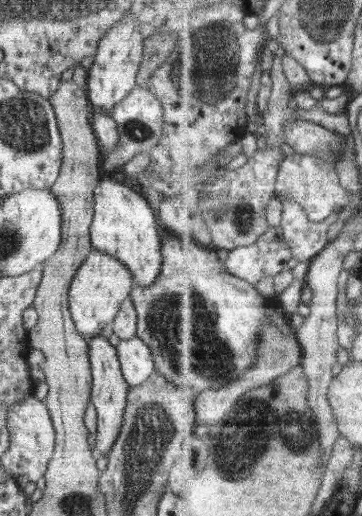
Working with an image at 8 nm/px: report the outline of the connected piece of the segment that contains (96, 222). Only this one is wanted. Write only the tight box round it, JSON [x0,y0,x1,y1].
[90,178,167,288]

